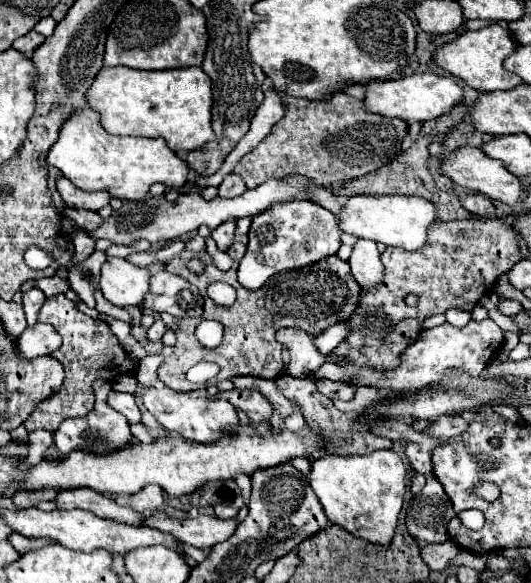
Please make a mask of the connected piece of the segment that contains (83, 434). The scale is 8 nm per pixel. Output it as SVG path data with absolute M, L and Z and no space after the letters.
M96 379L94 381L94 395L96 395L96 405L94 411L90 411L86 417L76 417L76 419L66 419L58 431L54 431L54 445L58 447L62 457L68 457L72 451L82 449L82 451L92 451L92 453L112 453L116 449L124 449L128 445L136 445L138 441L130 433L128 419L122 417L122 413L110 409L106 405L106 395L110 391L108 381Z

